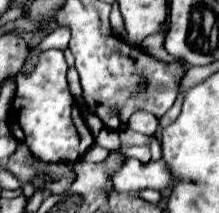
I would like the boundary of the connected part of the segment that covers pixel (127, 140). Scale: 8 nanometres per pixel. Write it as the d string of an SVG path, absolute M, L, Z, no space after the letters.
M129 128L121 130L119 132L121 146L130 147L134 145L145 145L151 148L151 154L153 154L153 160L159 160L163 154L161 154L161 142L157 140L157 136L145 136L140 133L134 132Z

